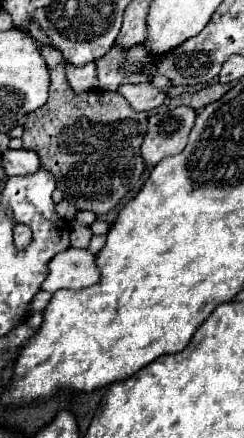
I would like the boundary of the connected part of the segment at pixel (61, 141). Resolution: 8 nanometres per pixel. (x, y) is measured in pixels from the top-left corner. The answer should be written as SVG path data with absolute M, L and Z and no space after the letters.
M42 47L42 53L44 53L44 59L48 61L48 69L52 77L50 99L44 107L36 109L36 113L30 113L26 117L22 147L38 153L40 165L56 177L58 189L64 191L64 199L68 199L80 209L88 209L88 211L94 211L96 215L104 215L112 211L132 189L138 187L140 177L148 169L140 155L140 145L148 131L148 113L134 111L128 105L128 101L118 93L110 93L102 89L74 93L66 81L66 65L64 65L62 53L52 47Z

